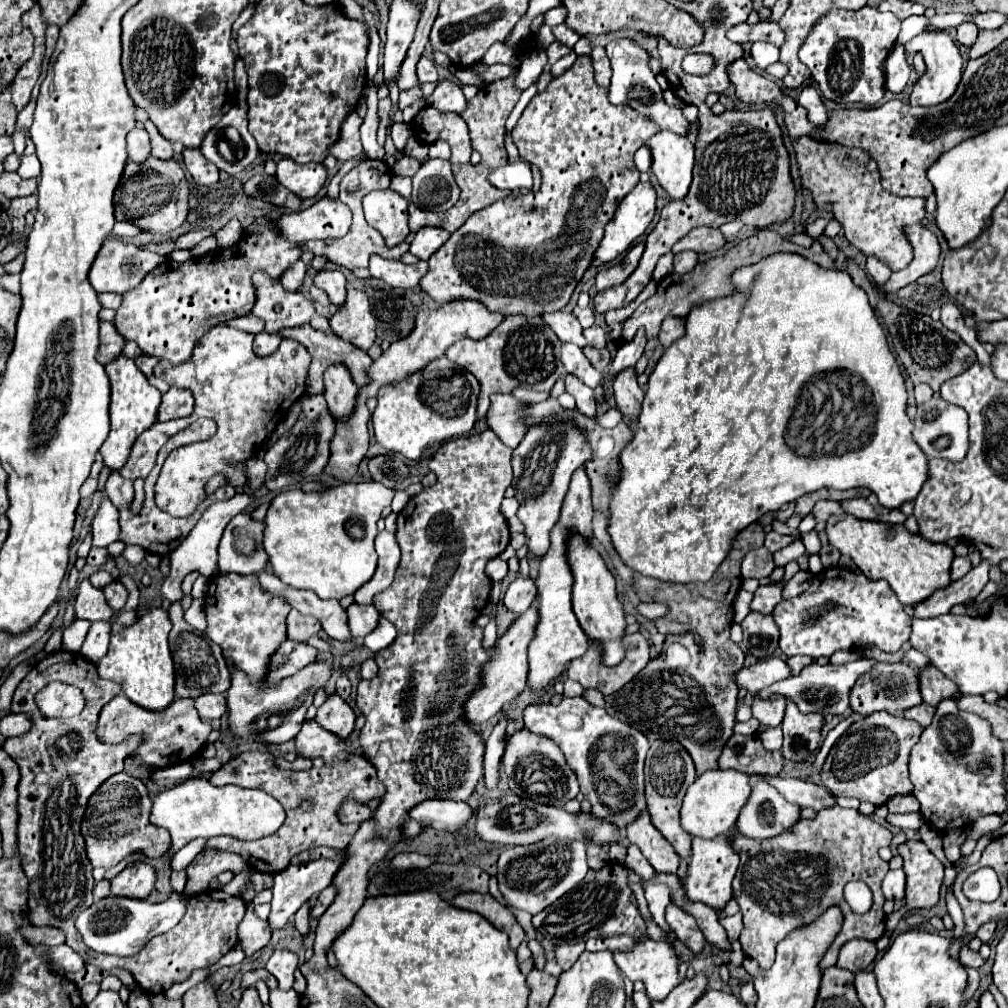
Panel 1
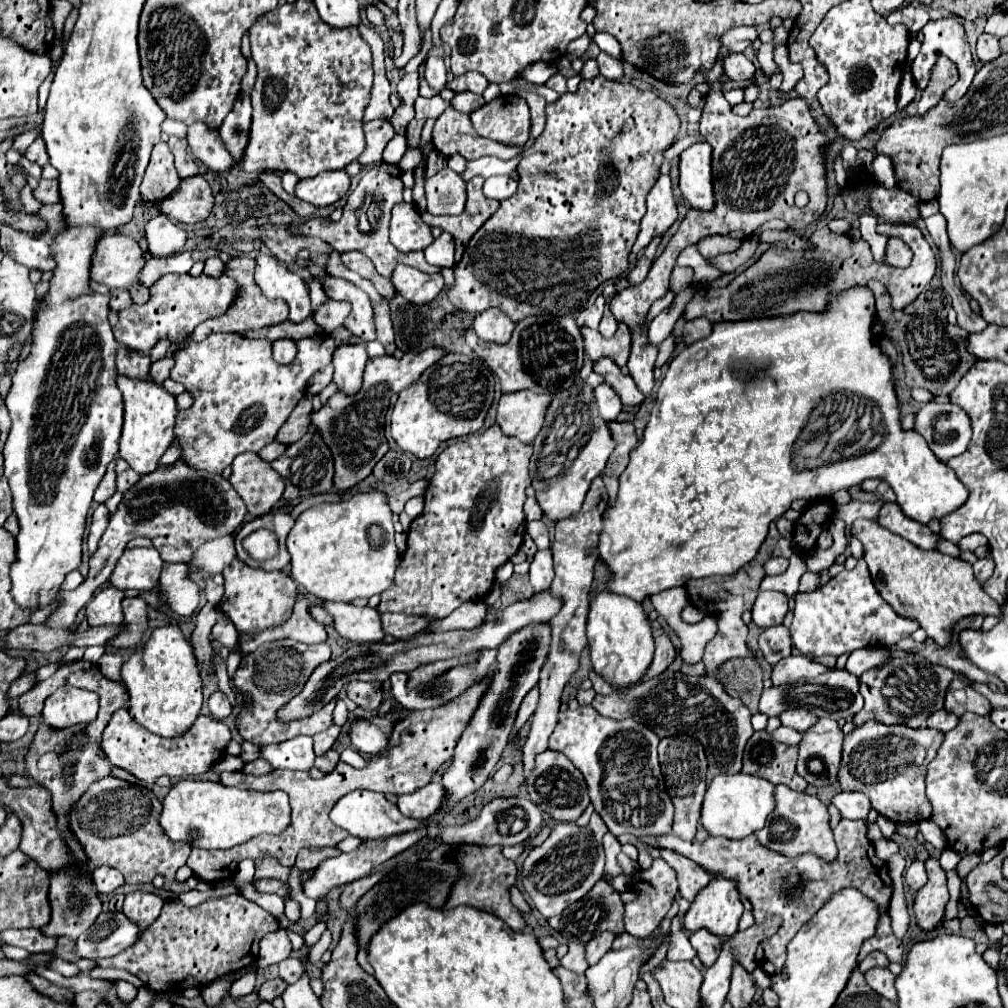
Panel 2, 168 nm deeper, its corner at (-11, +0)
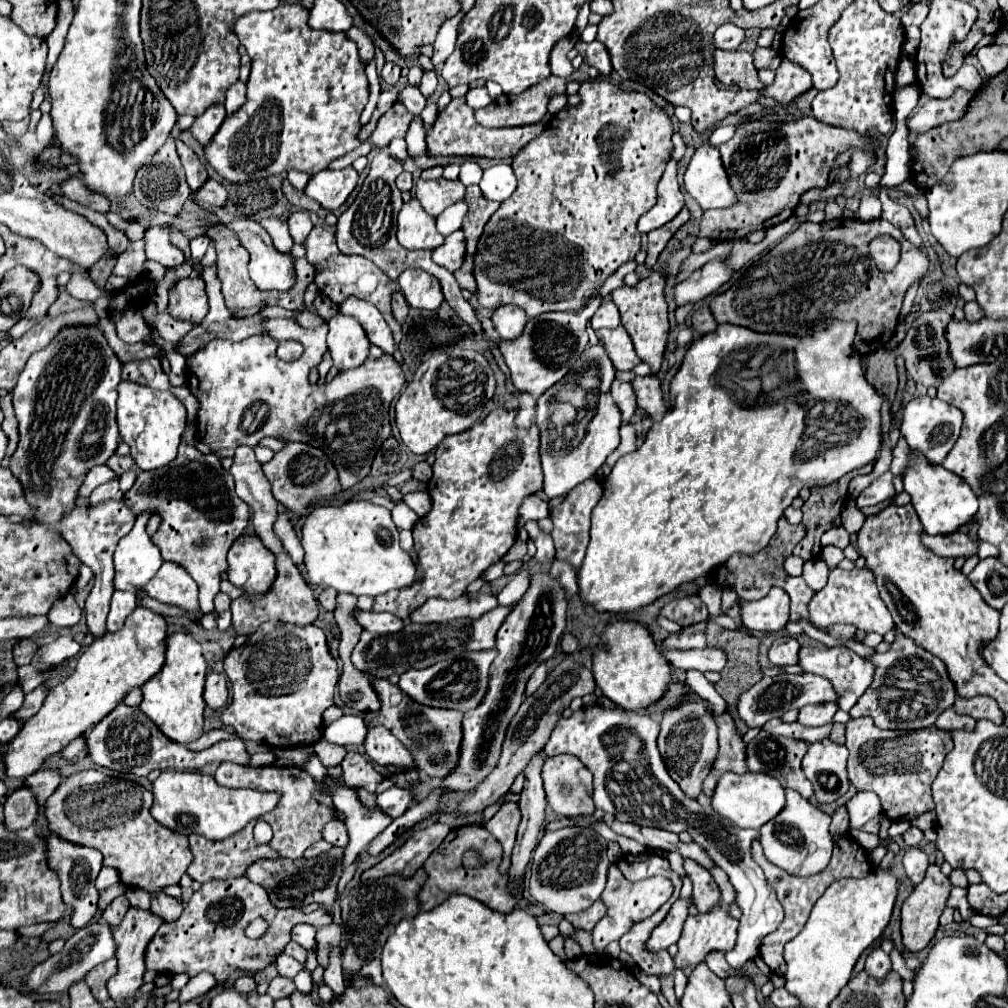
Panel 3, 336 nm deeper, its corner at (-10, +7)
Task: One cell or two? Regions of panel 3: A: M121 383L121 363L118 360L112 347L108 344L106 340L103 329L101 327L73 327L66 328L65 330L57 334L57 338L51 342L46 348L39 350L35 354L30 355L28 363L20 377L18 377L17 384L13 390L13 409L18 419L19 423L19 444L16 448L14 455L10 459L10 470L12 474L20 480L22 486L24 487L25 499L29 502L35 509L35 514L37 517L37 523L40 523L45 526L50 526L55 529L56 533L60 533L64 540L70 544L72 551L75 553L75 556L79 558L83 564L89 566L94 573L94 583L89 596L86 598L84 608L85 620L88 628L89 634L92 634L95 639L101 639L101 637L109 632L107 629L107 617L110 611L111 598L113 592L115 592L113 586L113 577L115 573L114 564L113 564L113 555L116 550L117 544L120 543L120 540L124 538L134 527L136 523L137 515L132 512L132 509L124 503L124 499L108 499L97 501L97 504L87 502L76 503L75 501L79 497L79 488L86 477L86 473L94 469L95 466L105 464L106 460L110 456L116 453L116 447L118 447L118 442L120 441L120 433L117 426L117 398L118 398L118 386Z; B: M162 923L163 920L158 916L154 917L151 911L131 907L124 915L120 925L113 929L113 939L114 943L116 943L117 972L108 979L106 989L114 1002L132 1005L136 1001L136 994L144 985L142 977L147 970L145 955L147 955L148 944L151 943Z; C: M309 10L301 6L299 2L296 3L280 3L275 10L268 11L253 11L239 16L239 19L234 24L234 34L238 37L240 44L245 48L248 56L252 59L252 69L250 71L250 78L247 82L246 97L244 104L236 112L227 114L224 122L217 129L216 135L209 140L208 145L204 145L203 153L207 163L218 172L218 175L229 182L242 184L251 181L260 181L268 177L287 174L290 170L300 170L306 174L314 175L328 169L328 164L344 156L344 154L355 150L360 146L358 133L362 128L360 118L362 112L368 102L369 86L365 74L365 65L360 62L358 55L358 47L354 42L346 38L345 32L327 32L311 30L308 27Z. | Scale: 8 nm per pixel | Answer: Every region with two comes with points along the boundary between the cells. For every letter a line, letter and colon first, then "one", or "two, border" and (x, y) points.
A: two, border (75, 502), (68, 513), (65, 513), (50, 526)
B: one
C: one

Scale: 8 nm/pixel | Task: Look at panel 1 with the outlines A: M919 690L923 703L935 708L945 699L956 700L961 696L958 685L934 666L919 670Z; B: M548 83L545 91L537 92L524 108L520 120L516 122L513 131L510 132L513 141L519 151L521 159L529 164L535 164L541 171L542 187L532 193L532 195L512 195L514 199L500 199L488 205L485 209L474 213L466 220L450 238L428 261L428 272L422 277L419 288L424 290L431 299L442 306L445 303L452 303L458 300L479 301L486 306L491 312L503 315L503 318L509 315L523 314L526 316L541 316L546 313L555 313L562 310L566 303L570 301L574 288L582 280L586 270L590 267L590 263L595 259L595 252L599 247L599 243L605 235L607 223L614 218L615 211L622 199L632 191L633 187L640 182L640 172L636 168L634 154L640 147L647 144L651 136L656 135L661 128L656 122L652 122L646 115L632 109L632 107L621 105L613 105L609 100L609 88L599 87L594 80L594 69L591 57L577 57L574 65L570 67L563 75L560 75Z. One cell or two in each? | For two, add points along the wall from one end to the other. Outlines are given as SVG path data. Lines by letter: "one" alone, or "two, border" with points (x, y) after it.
A: one
B: one

